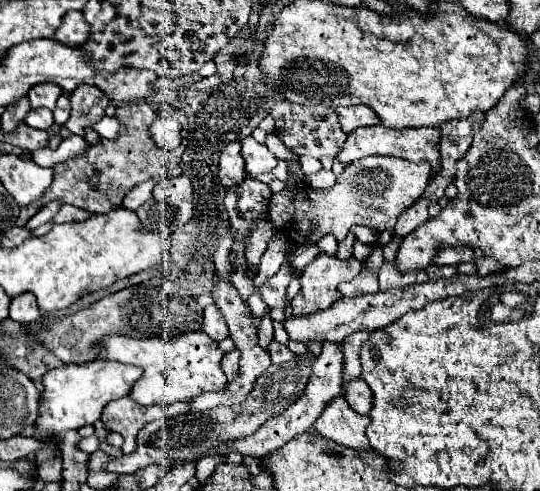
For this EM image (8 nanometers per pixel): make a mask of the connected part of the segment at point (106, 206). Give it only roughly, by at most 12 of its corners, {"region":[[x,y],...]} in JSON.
{"region":[[166,103],[116,109],[116,139],[54,165],[24,225],[50,201],[106,213],[126,191],[170,173],[148,127]]}

